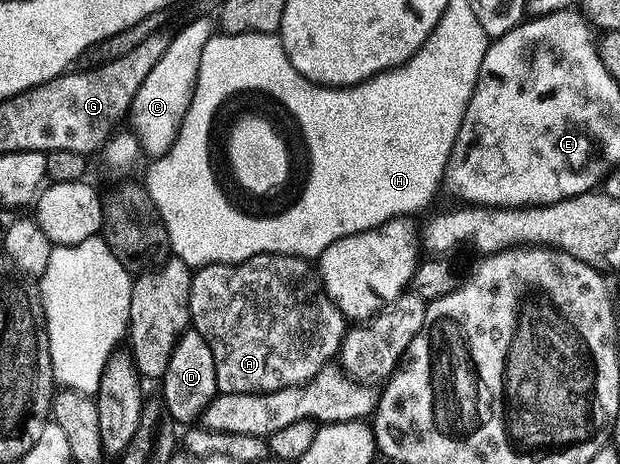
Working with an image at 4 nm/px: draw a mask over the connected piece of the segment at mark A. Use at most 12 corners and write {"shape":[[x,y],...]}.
{"shape":[[309,259],[190,278],[227,392],[306,384],[348,321]]}

